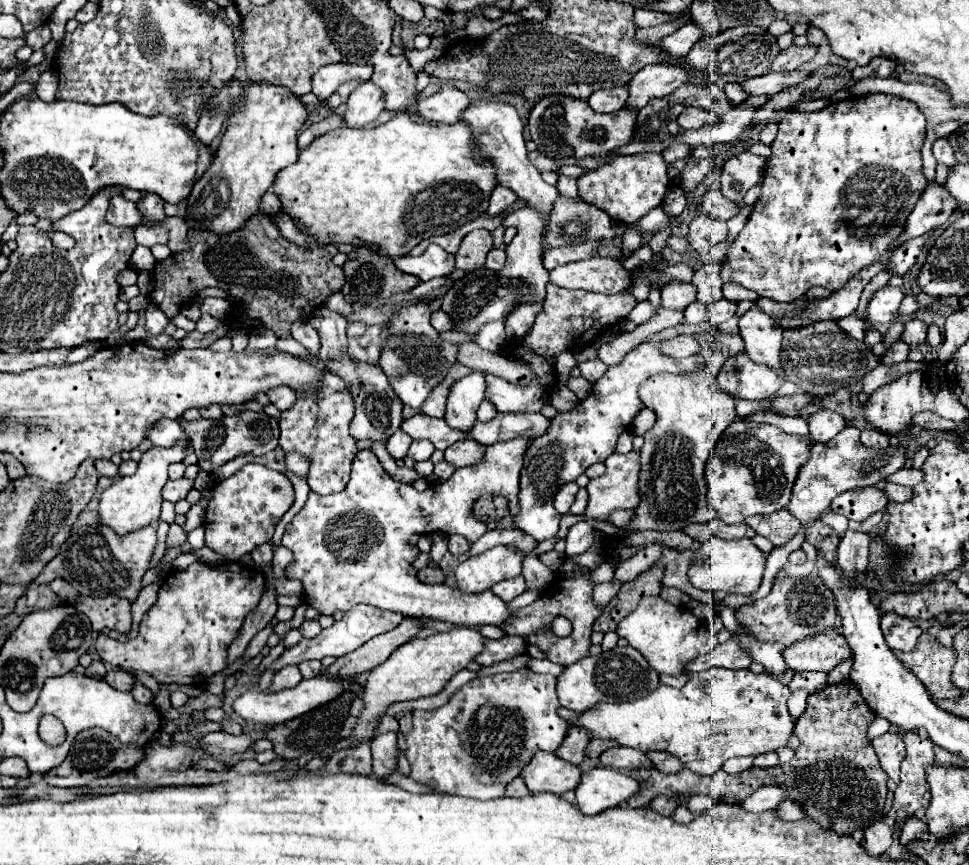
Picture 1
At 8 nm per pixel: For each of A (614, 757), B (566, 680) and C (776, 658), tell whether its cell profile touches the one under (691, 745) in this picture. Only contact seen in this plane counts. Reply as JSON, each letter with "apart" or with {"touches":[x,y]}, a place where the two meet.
{"A":{"touches":[633,747]},"B":{"touches":[620,702]},"C":{"touches":[771,674]}}

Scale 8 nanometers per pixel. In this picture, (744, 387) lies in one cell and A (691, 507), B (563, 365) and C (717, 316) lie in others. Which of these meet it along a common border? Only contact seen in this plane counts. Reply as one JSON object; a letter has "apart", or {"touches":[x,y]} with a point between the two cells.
{"A":{"touches":[722,390]},"B":"apart","C":"apart"}

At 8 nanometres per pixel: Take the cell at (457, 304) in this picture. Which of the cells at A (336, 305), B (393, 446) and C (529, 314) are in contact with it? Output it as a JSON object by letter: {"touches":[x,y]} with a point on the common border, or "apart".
{"A":"apart","B":"apart","C":{"touches":[510,314]}}

